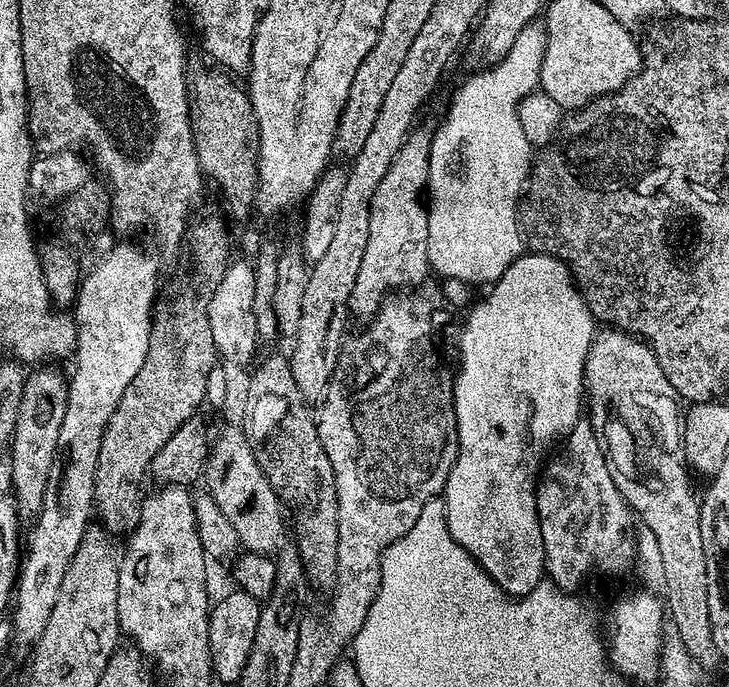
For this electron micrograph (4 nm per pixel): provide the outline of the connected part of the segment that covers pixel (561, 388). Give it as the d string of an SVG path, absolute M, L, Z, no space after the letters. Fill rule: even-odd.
M520 255L505 272L501 273L500 279L491 285L490 291L492 293L489 294L488 300L482 301L480 305L477 303L467 313L467 315L469 314L468 321L465 322L464 329L460 332L460 372L458 368L454 376L454 387L452 389L452 403L456 405L456 425L458 426L460 453L457 454L454 466L450 470L450 478L444 487L442 499L448 519L448 529L456 545L464 549L465 552L469 552L484 567L486 574L490 574L490 578L494 578L494 582L503 592L508 593L513 598L519 598L529 596L546 576L544 543L542 542L542 530L540 529L540 519L536 509L536 485L550 453L572 433L572 427L582 418L582 397L585 395L584 367L586 366L588 351L598 331L598 324L589 310L583 294L576 286L571 268L553 256Z

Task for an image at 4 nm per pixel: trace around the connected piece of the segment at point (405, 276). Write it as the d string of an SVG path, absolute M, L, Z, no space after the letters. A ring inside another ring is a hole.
M413 131L396 152L386 178L378 182L374 198L370 202L370 235L362 266L358 269L358 282L354 282L349 309L360 316L375 317L381 304L385 303L387 292L408 290L411 284L430 276L430 208L426 203L428 171L432 157L433 133Z

